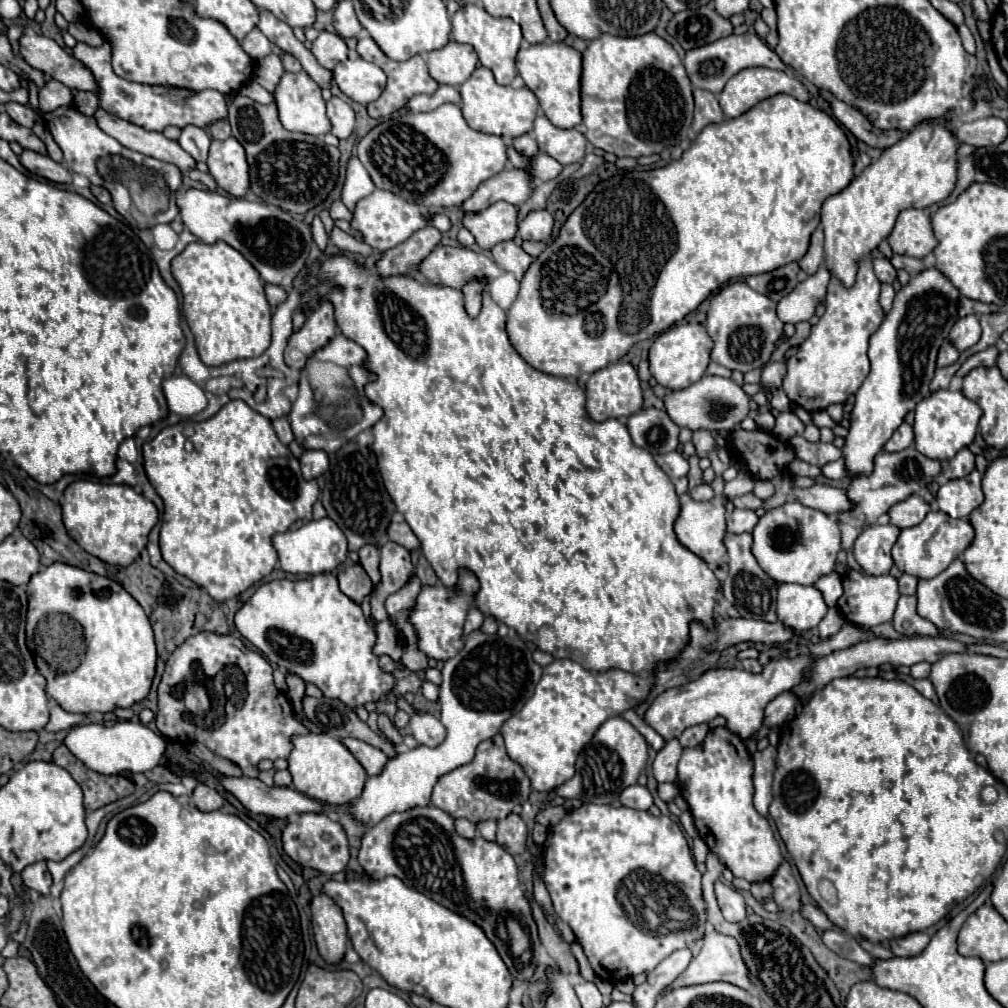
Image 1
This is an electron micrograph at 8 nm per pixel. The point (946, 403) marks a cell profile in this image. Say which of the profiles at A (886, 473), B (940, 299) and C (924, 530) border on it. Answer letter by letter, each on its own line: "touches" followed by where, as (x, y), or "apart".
A: touches (926, 455)
B: touches (920, 401)
C: apart

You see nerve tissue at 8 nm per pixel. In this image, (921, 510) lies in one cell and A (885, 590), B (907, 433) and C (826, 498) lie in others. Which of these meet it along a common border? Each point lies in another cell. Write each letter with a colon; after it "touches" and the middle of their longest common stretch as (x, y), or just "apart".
A: apart
B: apart
C: apart

